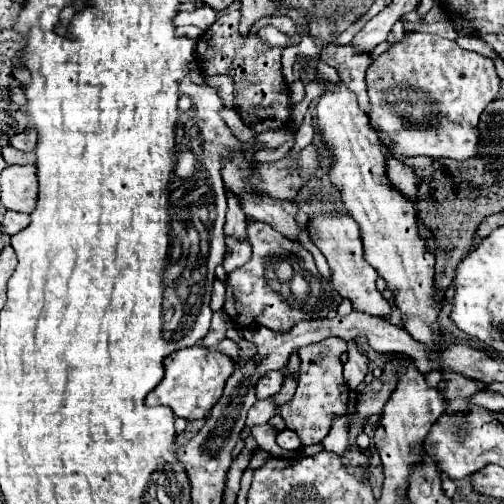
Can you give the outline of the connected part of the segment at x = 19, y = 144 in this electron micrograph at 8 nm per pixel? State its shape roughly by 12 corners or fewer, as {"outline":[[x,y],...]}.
{"outline":[[34,129],[11,137],[10,144],[28,152],[36,147]]}

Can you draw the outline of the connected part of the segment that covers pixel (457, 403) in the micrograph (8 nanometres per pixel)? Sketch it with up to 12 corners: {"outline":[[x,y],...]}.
{"outline":[[440,371],[446,411],[470,411],[470,395],[486,389],[454,371]]}

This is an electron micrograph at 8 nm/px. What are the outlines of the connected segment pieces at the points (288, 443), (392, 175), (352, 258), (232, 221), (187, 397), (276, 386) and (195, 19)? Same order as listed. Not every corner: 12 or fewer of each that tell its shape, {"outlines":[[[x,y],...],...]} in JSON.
{"outlines":[[[290,429],[276,437],[282,449],[298,451],[302,447],[298,435]],[[388,157],[388,179],[408,199],[418,195],[418,179],[408,165]],[[342,211],[310,221],[332,285],[354,311],[386,319],[358,223]],[[226,189],[224,235],[246,237],[248,217],[238,197]],[[194,345],[164,359],[146,403],[204,419],[234,361]],[[282,371],[266,373],[256,383],[256,399],[276,395]],[[204,5],[193,12],[182,11],[174,25],[192,25],[206,31],[215,20],[215,11]]]}

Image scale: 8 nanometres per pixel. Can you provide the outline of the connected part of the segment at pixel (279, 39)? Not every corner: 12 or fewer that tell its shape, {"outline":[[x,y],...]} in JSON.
{"outline":[[274,27],[260,29],[262,43],[286,47],[290,37]]}

